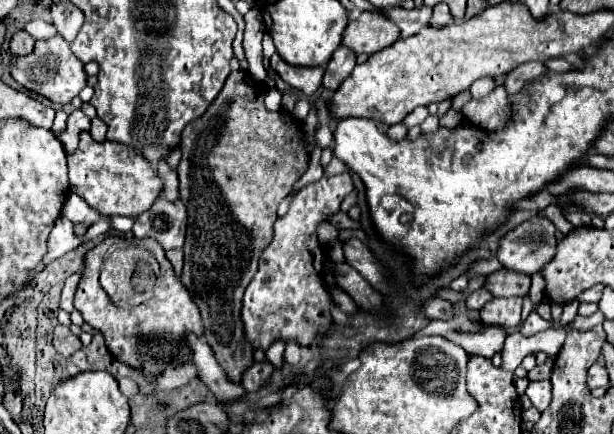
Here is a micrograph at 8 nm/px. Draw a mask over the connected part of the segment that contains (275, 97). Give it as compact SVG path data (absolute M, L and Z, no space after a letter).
M269 89L265 95L265 107L269 107L269 111L279 111L281 109L281 93L277 89Z

